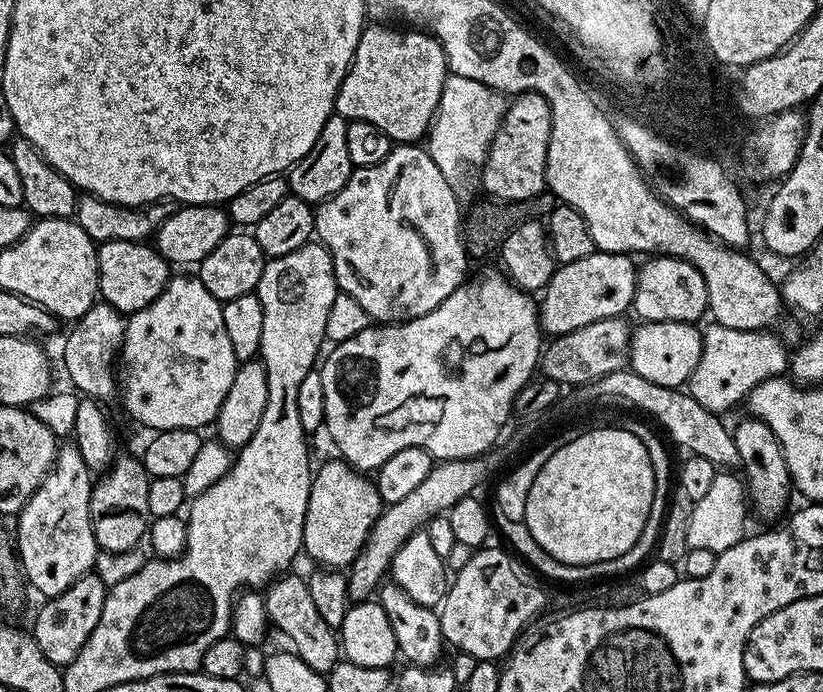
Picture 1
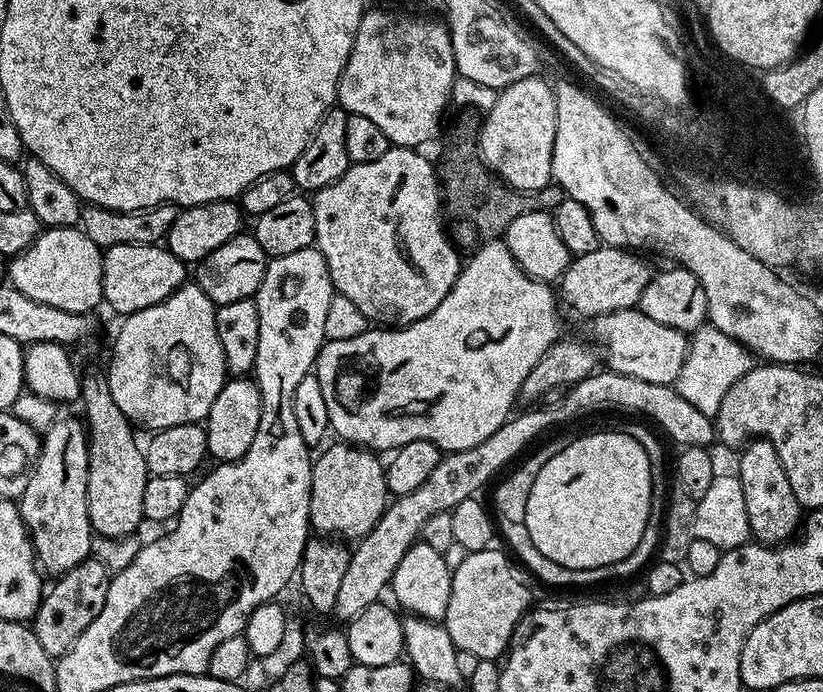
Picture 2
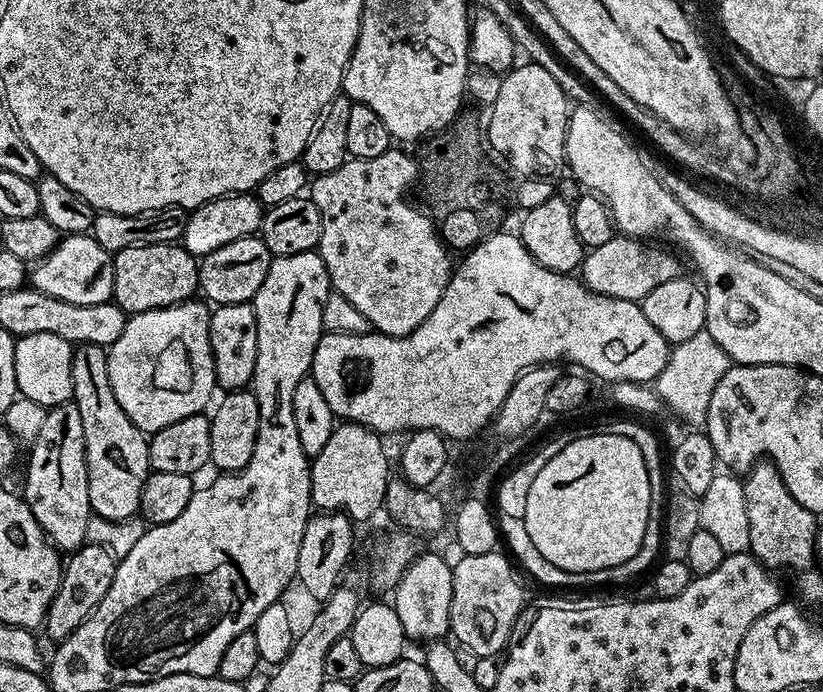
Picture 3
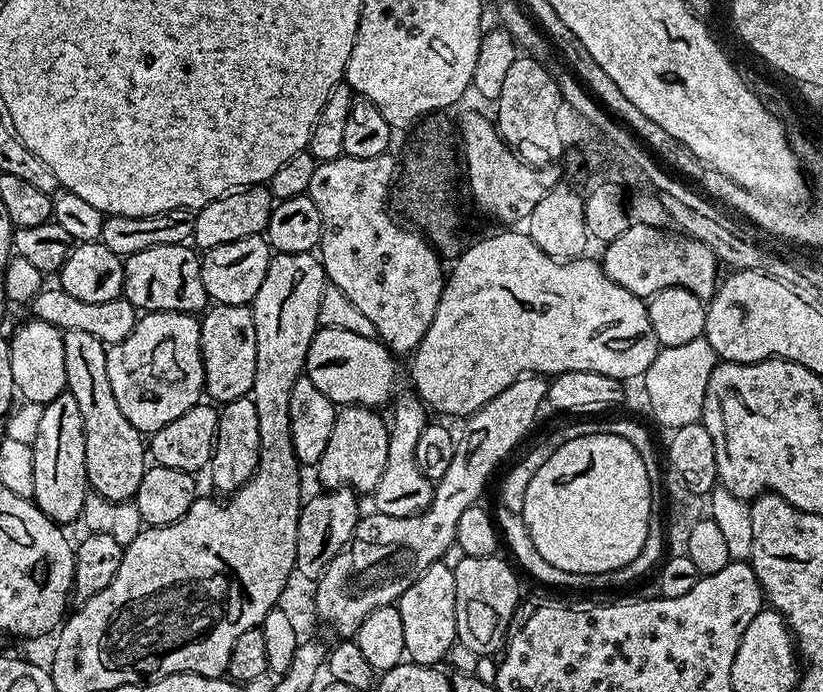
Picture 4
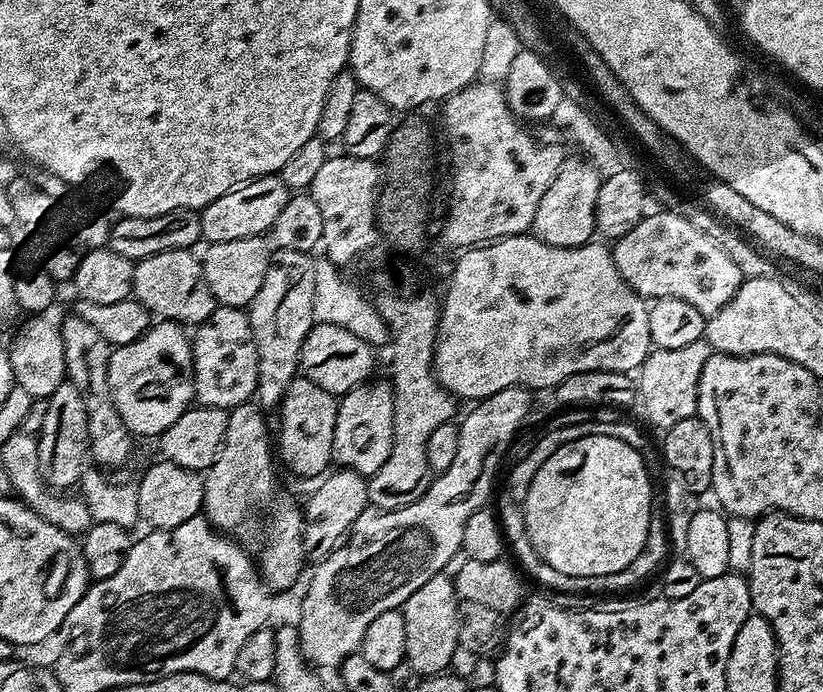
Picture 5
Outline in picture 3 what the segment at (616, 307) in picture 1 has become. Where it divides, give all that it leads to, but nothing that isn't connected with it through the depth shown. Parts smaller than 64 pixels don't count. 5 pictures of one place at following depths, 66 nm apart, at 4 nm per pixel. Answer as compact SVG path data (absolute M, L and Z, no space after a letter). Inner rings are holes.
M614 234L610 242L591 249L585 255L582 279L589 288L606 296L639 302L646 294L650 294L650 290L654 290L654 286L662 286L662 282L670 282L681 275L681 257L671 256L667 251L671 252L667 247L645 242L635 236Z

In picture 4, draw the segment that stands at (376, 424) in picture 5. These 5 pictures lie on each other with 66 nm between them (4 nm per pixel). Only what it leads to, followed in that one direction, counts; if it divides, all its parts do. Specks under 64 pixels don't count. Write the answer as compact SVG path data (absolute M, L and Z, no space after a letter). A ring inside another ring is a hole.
M350 404L341 407L334 418L334 430L330 430L330 442L326 442L326 451L318 465L320 480L325 489L350 488L357 494L375 493L378 478L386 470L388 453L389 421L380 417L381 413L362 404Z

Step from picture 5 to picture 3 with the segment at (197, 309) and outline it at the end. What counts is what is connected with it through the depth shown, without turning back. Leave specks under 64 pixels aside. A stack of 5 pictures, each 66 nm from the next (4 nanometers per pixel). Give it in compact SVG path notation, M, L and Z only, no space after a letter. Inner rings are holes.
M183 243L151 244L122 250L112 257L114 262L114 290L112 300L125 312L135 314L146 310L169 308L182 304L197 295L200 286L200 265L184 249Z

